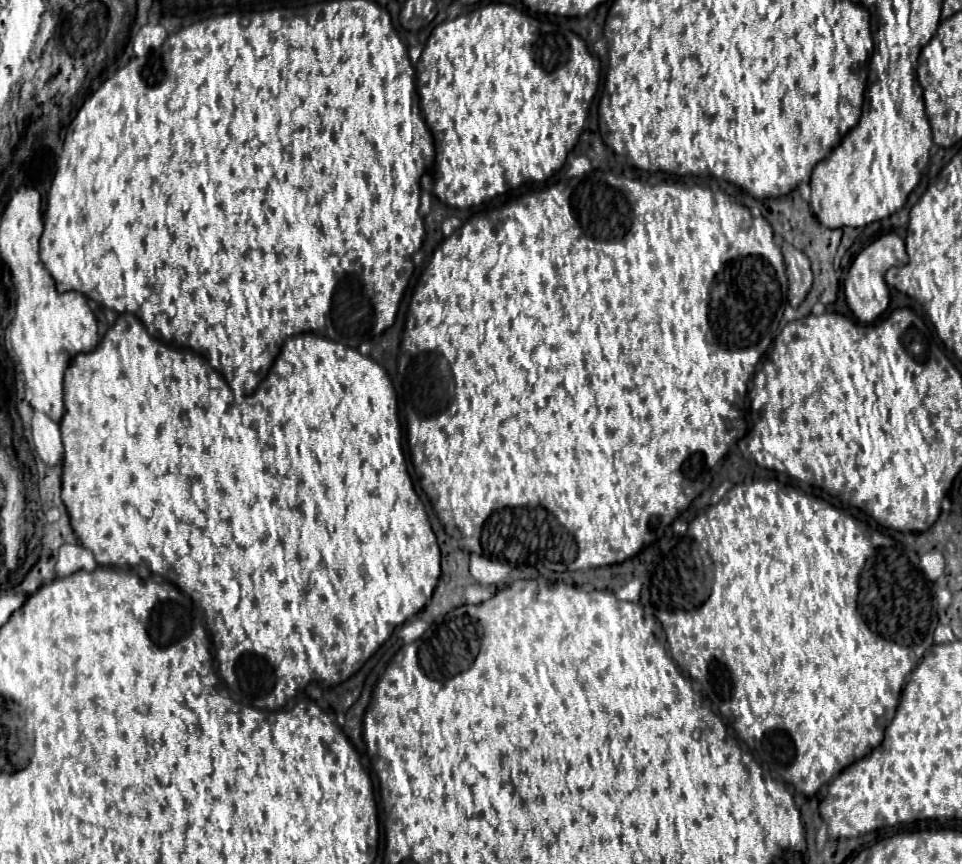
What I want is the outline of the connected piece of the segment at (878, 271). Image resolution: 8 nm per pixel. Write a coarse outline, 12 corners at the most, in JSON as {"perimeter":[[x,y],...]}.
{"perimeter":[[885,233],[853,259],[845,297],[869,325],[889,305],[885,271],[905,263],[903,239]]}

